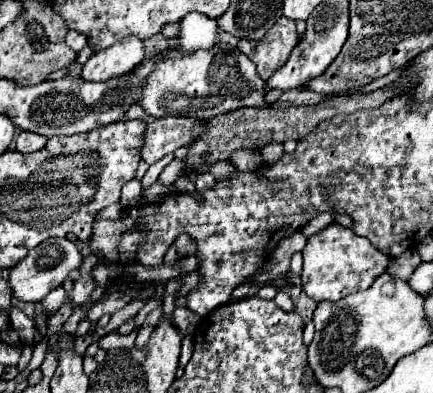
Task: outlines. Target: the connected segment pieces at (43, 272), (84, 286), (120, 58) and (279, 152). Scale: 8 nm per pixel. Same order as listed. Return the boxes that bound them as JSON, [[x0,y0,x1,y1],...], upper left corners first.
[[11,238,83,302],[71,274,95,306],[81,36,143,82],[263,144,283,164]]

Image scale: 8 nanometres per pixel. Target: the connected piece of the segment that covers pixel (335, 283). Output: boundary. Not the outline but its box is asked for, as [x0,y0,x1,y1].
[303,222,387,302]

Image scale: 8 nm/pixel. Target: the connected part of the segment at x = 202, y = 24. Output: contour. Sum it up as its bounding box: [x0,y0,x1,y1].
[175,12,219,52]

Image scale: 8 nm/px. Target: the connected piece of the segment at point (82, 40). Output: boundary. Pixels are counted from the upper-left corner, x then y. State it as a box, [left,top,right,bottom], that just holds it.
[65,30,87,52]

